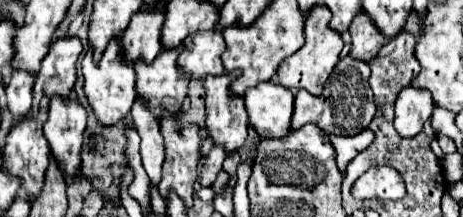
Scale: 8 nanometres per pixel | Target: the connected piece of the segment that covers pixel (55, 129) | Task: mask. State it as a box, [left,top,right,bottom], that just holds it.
[44,97,86,177]

